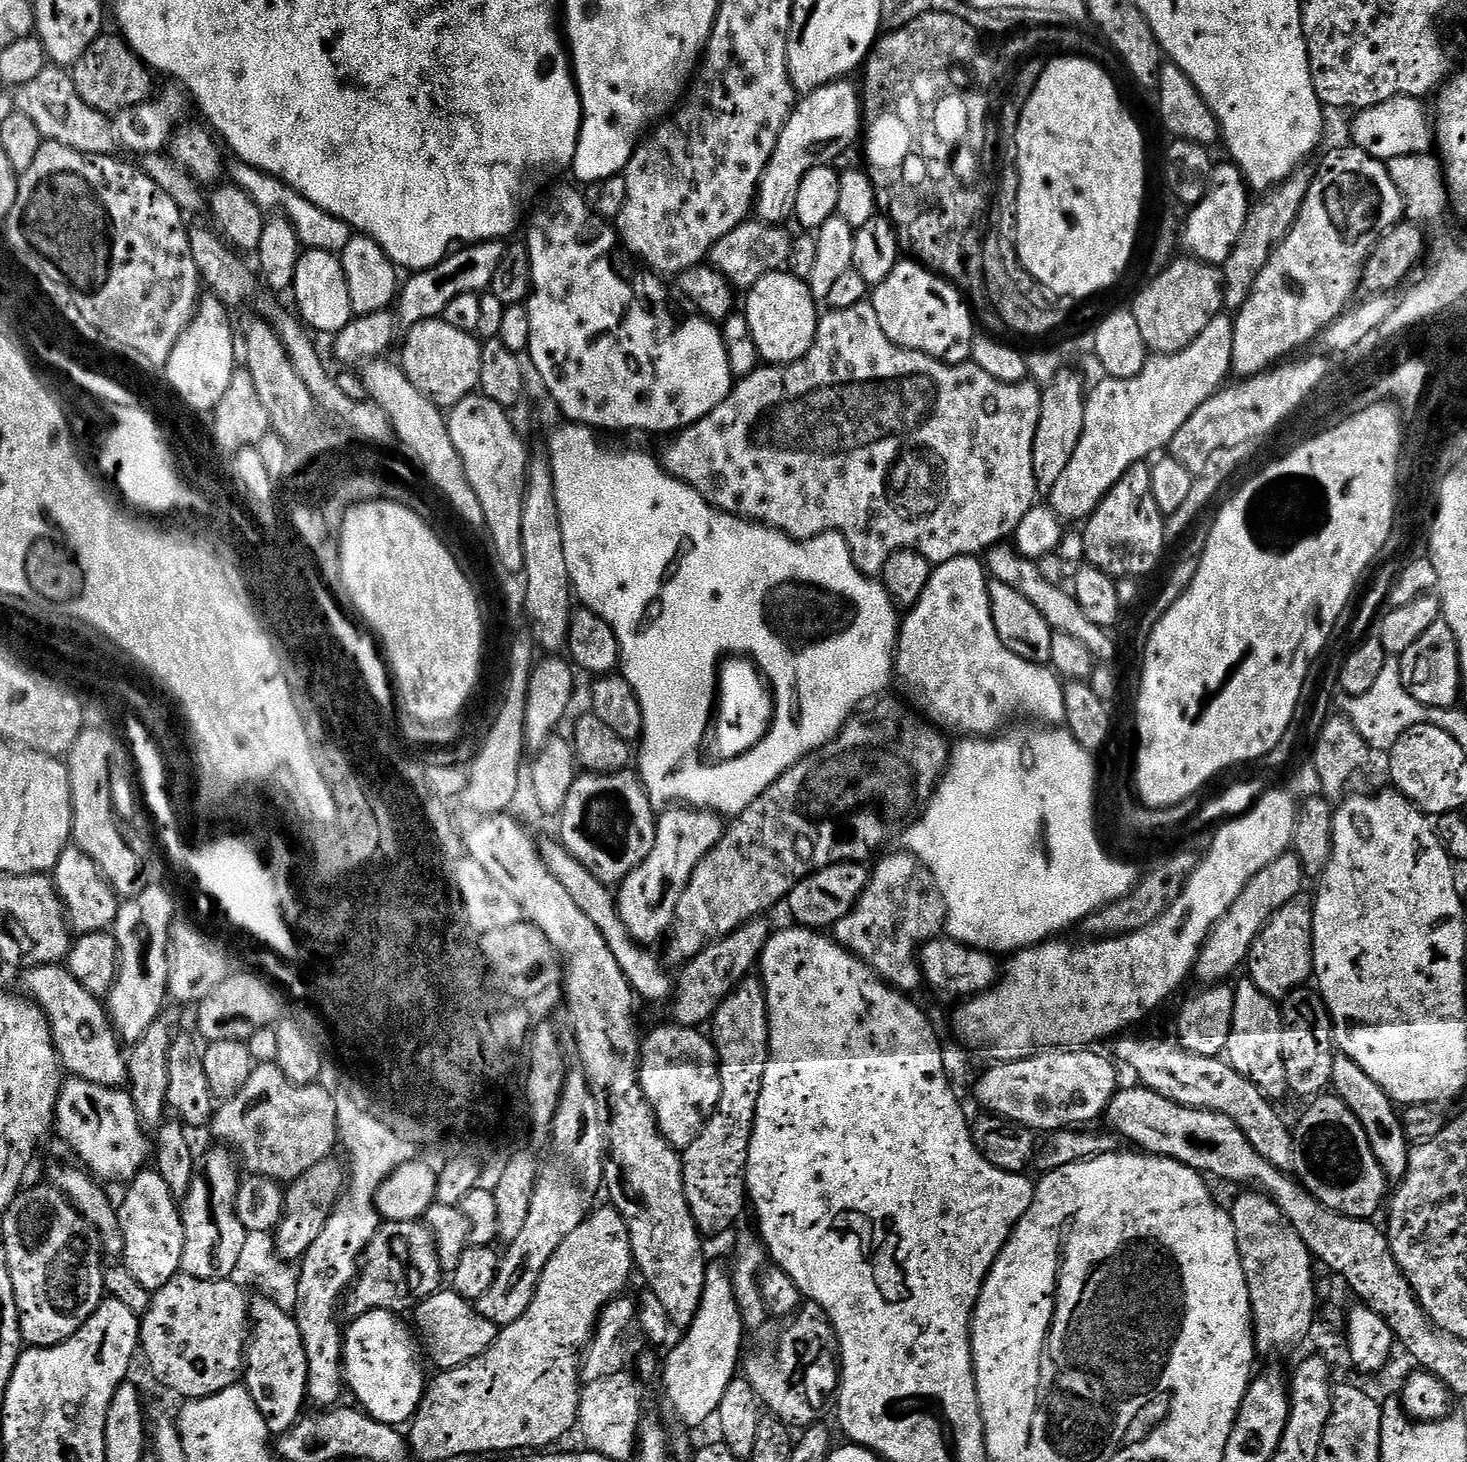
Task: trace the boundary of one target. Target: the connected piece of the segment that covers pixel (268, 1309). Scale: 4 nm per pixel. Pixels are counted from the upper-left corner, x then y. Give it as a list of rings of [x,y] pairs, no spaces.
[[[252,1296],[248,1314],[250,1339],[246,1349],[246,1363],[242,1377],[258,1414],[266,1418],[266,1426],[273,1437],[279,1438],[290,1431],[305,1415],[304,1402],[308,1397],[308,1366],[303,1336],[291,1311],[283,1312],[272,1300]]]

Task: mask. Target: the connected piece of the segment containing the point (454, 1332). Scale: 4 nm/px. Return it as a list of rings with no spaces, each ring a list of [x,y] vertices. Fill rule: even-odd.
[[[441,1290],[417,1304],[414,1309],[415,1331],[422,1341],[427,1359],[437,1364],[437,1369],[457,1368],[481,1356],[496,1341],[497,1326],[477,1312],[469,1301],[463,1300],[457,1292]]]

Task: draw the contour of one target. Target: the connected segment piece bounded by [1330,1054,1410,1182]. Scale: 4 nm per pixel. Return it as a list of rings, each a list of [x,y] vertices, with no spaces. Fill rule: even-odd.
[[[1343,1054],[1334,1055],[1330,1088],[1352,1111],[1354,1118],[1362,1122],[1362,1130],[1366,1130],[1366,1138],[1370,1138],[1370,1150],[1374,1150],[1374,1158],[1378,1158],[1385,1176],[1389,1181],[1398,1182],[1408,1172],[1410,1141],[1404,1133],[1404,1122],[1396,1101],[1388,1097],[1386,1090],[1382,1090],[1382,1086],[1378,1086],[1378,1082],[1374,1082],[1374,1078],[1354,1062],[1354,1058]]]

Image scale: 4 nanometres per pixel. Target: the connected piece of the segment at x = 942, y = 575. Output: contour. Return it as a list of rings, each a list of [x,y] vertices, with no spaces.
[[[959,556],[933,567],[922,598],[918,598],[913,608],[907,609],[900,625],[894,661],[895,683],[900,683],[907,703],[919,715],[948,734],[964,732],[960,734],[968,738],[988,738],[1007,729],[1015,716],[1029,716],[1032,719],[1029,721],[1044,726],[1063,725],[1064,684],[1061,677],[1051,667],[1026,662],[1002,646],[1002,638],[998,638],[990,614],[990,577],[985,565],[978,561],[976,556]]]

